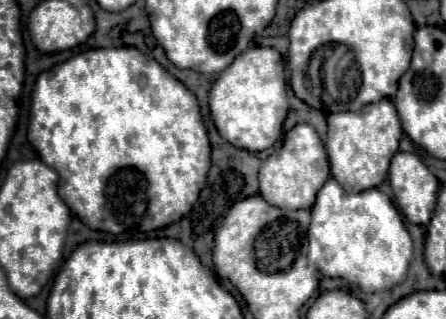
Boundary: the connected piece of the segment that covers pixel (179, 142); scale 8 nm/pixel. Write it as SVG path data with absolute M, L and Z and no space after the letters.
M96 48L38 76L28 140L58 176L58 194L92 230L152 232L178 222L194 206L210 170L210 140L196 96L138 48Z

